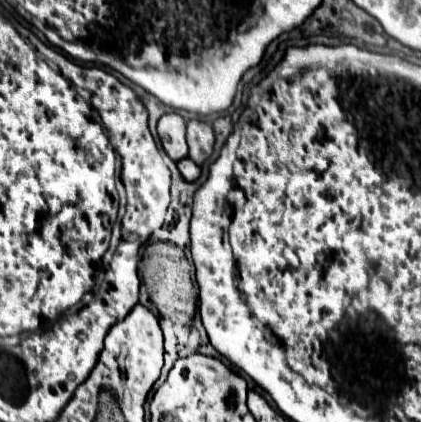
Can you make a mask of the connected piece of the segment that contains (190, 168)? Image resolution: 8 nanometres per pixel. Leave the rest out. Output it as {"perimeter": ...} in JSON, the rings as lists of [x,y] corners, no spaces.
{"perimeter":[[[182,159],[182,161],[178,161],[176,163],[178,165],[178,171],[180,171],[180,175],[184,177],[184,181],[196,181],[198,179],[198,175],[200,175],[200,167],[192,161],[192,159]]]}

